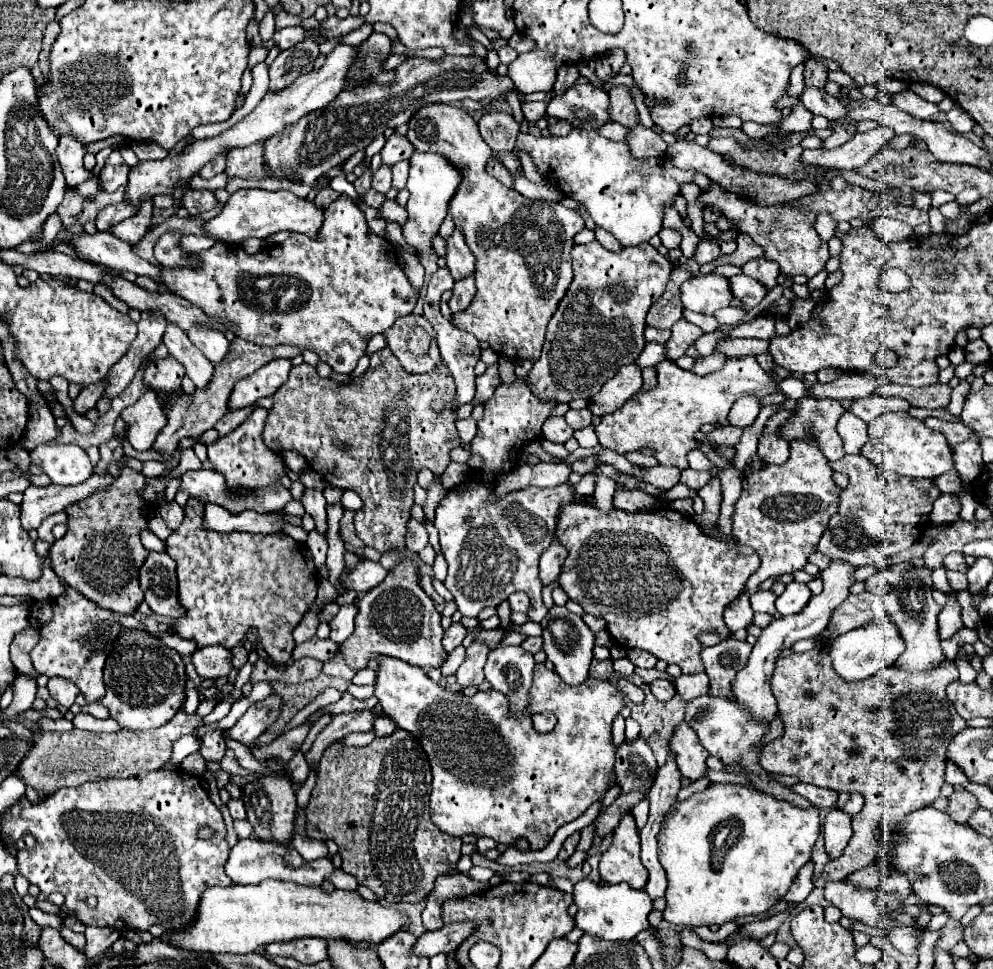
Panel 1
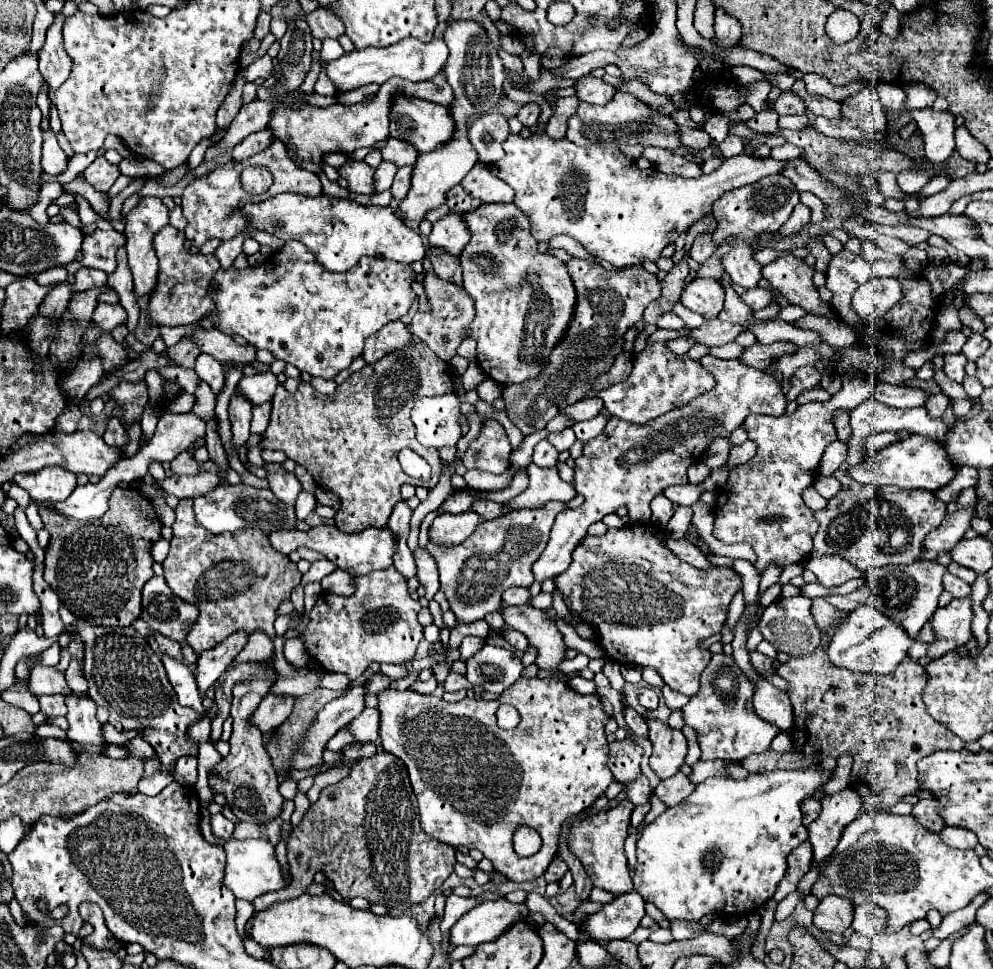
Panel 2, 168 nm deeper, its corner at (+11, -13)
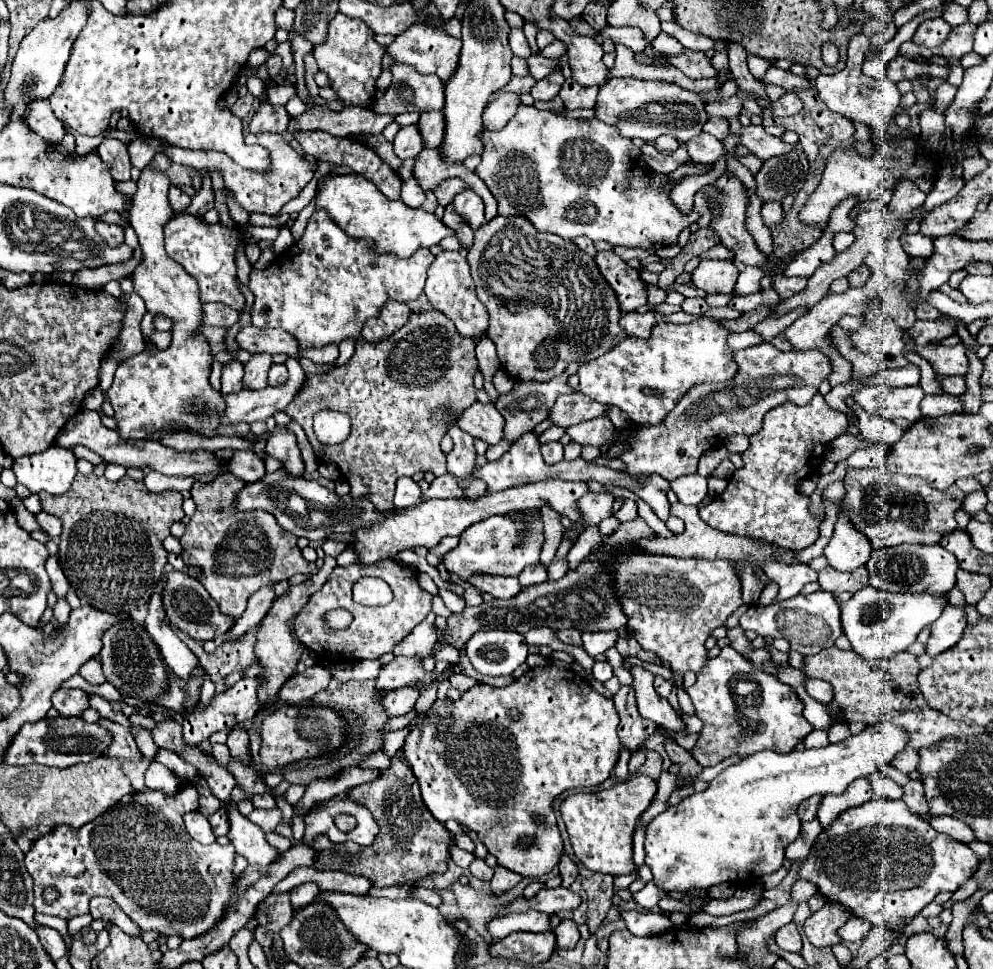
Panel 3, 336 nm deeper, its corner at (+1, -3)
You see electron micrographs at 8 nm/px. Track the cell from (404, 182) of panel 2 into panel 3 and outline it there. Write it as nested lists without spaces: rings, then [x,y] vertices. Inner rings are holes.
[[[423,149],[415,159],[413,175],[419,181],[419,187],[423,191],[431,191],[447,177],[459,177],[483,199],[485,221],[491,221],[497,215],[497,201],[487,189],[487,185],[473,171],[469,171],[463,163],[445,163],[441,149]]]

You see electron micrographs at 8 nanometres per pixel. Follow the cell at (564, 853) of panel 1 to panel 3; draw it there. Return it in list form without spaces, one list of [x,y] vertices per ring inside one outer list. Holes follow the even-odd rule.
[[[567,855],[561,857],[561,863],[559,863],[559,875],[561,875],[561,885],[565,885],[565,887],[569,887],[569,885],[577,879],[577,875],[579,875],[575,863],[573,863]]]

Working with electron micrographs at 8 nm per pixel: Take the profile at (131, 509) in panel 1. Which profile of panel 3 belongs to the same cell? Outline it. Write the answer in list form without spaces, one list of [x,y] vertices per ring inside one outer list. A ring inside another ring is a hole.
[[[91,473],[77,475],[71,491],[57,497],[39,493],[39,499],[43,511],[63,521],[63,533],[59,541],[59,565],[81,601],[89,603],[91,607],[99,607],[99,611],[111,613],[131,613],[149,601],[151,591],[155,591],[155,587],[159,585],[163,567],[167,563],[163,539],[169,535],[169,525],[181,521],[185,515],[181,509],[183,495],[179,491],[151,493],[143,481],[135,481],[127,475],[117,481],[107,481],[105,477],[95,477]]]

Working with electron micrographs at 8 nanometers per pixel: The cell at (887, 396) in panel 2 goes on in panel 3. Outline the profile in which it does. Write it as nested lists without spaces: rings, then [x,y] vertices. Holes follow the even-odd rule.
[[[951,377],[951,379],[939,379],[943,391],[951,395],[963,395],[967,391],[967,381],[965,377]]]

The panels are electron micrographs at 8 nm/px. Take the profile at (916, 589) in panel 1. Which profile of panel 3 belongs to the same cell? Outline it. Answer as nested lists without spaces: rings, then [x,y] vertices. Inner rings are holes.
[[[903,543],[897,547],[883,547],[871,553],[867,561],[869,581],[875,589],[881,591],[933,591],[945,595],[949,589],[955,587],[955,573],[959,563],[953,553],[943,549],[941,545],[911,545]]]

